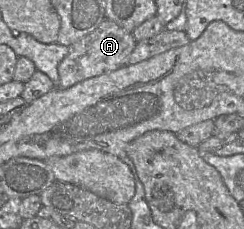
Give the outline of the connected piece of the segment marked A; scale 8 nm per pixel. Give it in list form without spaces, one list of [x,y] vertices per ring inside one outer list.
[[[105,18],[94,31],[69,47],[68,54],[58,65],[59,79],[56,87],[66,89],[88,78],[128,65],[129,57],[135,46],[136,41],[131,32]]]

